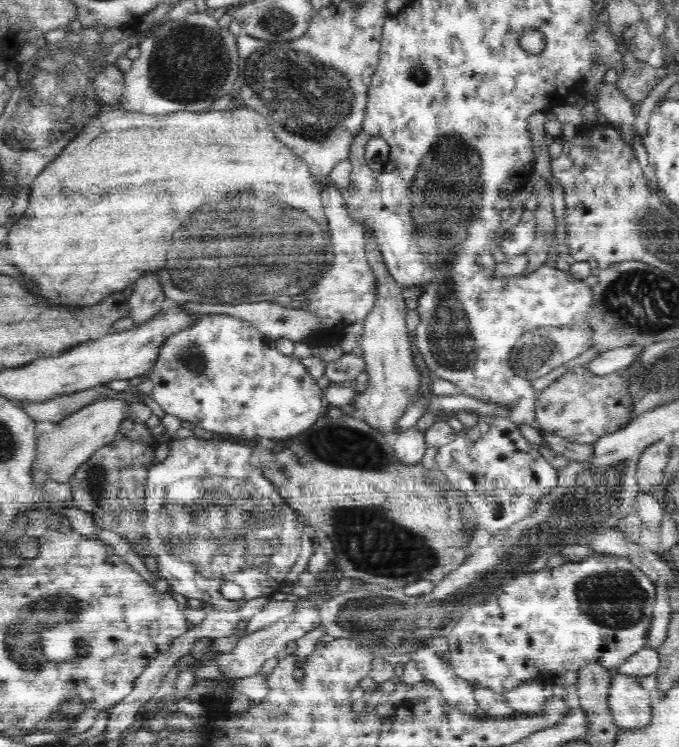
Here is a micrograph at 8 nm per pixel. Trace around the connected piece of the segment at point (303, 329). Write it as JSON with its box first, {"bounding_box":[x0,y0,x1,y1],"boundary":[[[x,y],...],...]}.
{"bounding_box":[180,298,321,342],"boundary":[[[272,298],[268,301],[252,302],[252,304],[228,305],[228,304],[202,304],[197,302],[187,302],[180,305],[183,312],[188,314],[203,315],[225,315],[234,318],[239,318],[252,324],[266,340],[289,339],[292,341],[302,342],[312,336],[312,332],[321,326],[321,321],[318,317],[306,310],[280,306],[273,302]]]}

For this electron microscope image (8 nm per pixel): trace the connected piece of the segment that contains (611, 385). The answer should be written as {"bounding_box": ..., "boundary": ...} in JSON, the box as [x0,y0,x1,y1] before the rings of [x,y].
{"bounding_box":[534,366,634,445],"boundary":[[[578,366],[566,372],[559,380],[552,382],[537,395],[534,422],[536,429],[564,438],[569,442],[594,445],[600,438],[618,433],[632,420],[632,413],[629,411],[632,410],[634,403],[628,391],[628,384],[631,380],[627,372],[628,368],[624,367],[608,376],[594,377],[587,370],[587,366]]]}

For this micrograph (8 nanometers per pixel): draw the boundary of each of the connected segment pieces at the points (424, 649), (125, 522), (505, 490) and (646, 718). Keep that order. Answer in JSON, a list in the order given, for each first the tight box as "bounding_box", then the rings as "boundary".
[{"bounding_box":[409,643,487,718],"boundary":[[[429,643],[409,652],[411,660],[417,664],[424,678],[433,682],[441,692],[441,697],[459,708],[464,714],[487,718],[484,710],[476,703],[474,687],[468,681],[458,677],[450,663],[432,649]]]},{"bounding_box":[69,419,160,557],"boundary":[[[124,419],[116,440],[102,446],[82,463],[69,480],[74,506],[89,512],[98,528],[112,530],[129,540],[134,552],[147,557],[149,538],[145,532],[145,486],[147,470],[160,444],[153,438],[145,423]]]},{"bounding_box":[436,417,558,534],"boundary":[[[480,417],[473,427],[460,431],[452,443],[438,450],[436,466],[454,489],[464,493],[475,524],[498,534],[534,514],[542,496],[558,486],[558,471],[522,437],[512,418]]]},{"bounding_box":[608,671,653,731],"boundary":[[[613,671],[608,704],[619,729],[631,731],[649,725],[652,699],[653,696],[638,682],[638,677]]]}]

